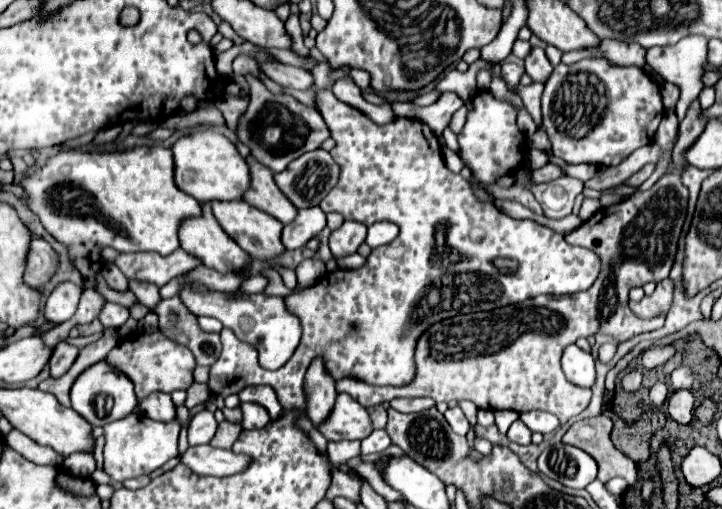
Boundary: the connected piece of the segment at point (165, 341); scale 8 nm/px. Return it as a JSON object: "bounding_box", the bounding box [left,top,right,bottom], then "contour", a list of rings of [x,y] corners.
{"bounding_box":[104,330,196,400],"contour":[[[160,330],[134,334],[130,338],[122,340],[116,348],[112,348],[112,352],[108,352],[108,358],[104,358],[104,362],[110,364],[112,368],[120,370],[134,382],[138,400],[146,398],[152,392],[170,394],[174,390],[188,390],[188,386],[194,382],[192,370],[194,370],[196,362],[194,362],[192,352],[186,346],[164,336]]]}

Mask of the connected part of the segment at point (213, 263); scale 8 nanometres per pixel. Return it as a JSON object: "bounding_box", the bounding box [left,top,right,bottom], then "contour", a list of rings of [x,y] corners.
{"bounding_box":[180,204,250,272],"contour":[[[202,204],[202,208],[204,208],[204,216],[192,216],[192,218],[184,220],[184,224],[180,226],[180,248],[186,250],[188,254],[200,258],[204,262],[204,266],[214,268],[218,272],[248,270],[250,256],[220,228],[220,224],[212,216],[210,204]]]}

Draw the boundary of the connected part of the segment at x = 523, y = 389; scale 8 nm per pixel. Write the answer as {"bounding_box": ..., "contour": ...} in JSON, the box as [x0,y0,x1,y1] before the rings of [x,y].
{"bounding_box":[336,102,706,424],"contour":[[[692,102],[680,122],[680,136],[674,146],[674,170],[660,178],[650,190],[634,192],[628,200],[600,208],[590,220],[564,234],[568,244],[584,246],[600,256],[600,276],[594,286],[568,296],[536,296],[520,304],[496,308],[492,312],[460,314],[430,326],[416,346],[416,380],[404,388],[380,388],[364,382],[342,378],[336,382],[338,394],[350,394],[364,408],[390,402],[394,398],[432,398],[434,402],[470,400],[488,410],[548,410],[558,416],[560,424],[578,416],[590,402],[590,388],[572,384],[562,368],[560,358],[568,344],[580,336],[610,334],[618,342],[642,332],[660,328],[664,316],[642,320],[628,308],[628,292],[644,282],[660,282],[668,276],[678,236],[688,206],[688,188],[682,184],[682,172],[688,166],[684,152],[704,132],[706,120],[700,120],[702,106]]]}

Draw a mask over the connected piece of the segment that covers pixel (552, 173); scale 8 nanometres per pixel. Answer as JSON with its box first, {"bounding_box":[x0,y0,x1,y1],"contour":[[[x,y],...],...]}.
{"bounding_box":[530,164,562,184],"contour":[[[546,164],[546,166],[538,168],[538,170],[530,170],[530,182],[532,184],[552,182],[552,180],[556,180],[560,176],[562,176],[562,172],[560,172],[560,168],[556,164]]]}

